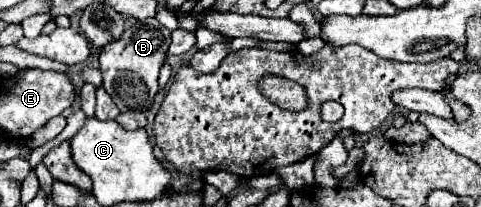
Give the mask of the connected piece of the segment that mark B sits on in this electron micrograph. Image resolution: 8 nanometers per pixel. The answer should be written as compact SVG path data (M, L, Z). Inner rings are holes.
M149 17L127 27L119 39L101 49L99 69L103 73L103 87L123 113L135 109L147 111L153 105L153 99L159 91L159 69L169 49L169 35L169 29L165 29L155 17Z

